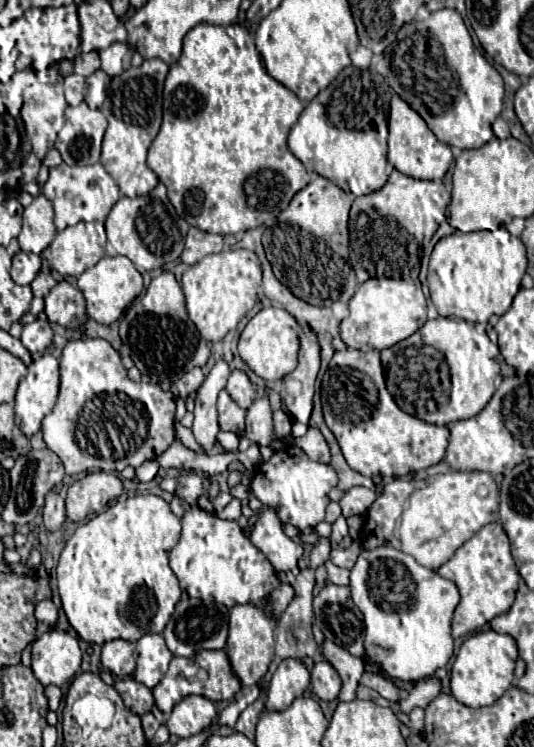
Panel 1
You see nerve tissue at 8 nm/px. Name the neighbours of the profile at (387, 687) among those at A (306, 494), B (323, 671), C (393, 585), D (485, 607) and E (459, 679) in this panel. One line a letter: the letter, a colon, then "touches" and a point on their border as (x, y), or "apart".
A: apart
B: apart
C: touches (387, 675)
D: apart
E: apart

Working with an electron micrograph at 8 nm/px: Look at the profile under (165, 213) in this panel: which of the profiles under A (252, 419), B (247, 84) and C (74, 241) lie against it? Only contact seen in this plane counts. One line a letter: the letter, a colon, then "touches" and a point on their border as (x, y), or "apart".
A: apart
B: touches (172, 204)
C: touches (106, 236)

